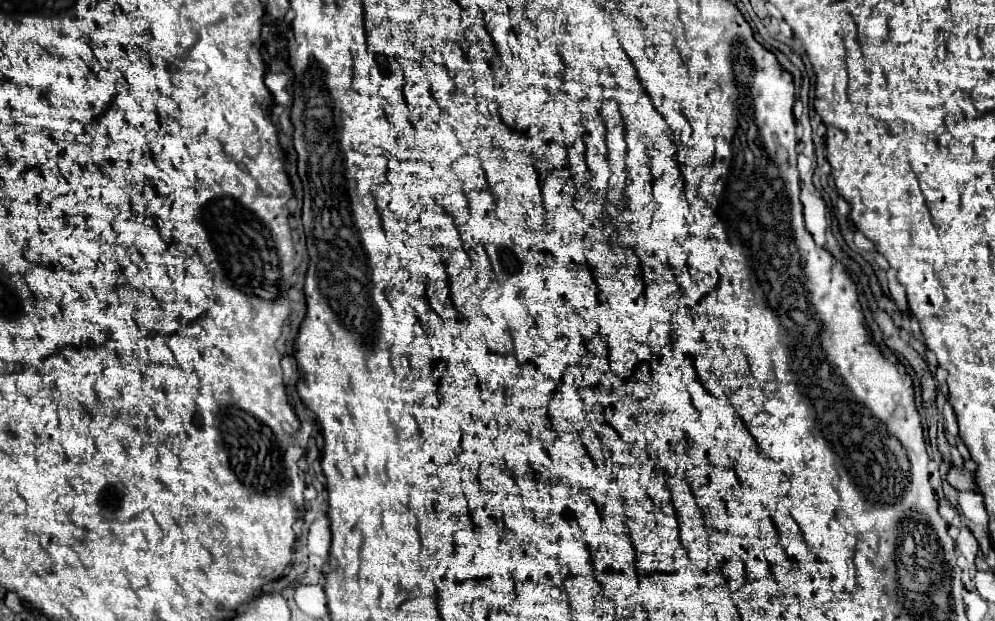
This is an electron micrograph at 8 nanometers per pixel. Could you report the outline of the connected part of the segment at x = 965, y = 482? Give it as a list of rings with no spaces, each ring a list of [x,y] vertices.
[[[952,468],[948,472],[948,482],[956,488],[956,490],[964,490],[964,492],[972,492],[976,488],[974,476],[966,470],[966,468]]]

